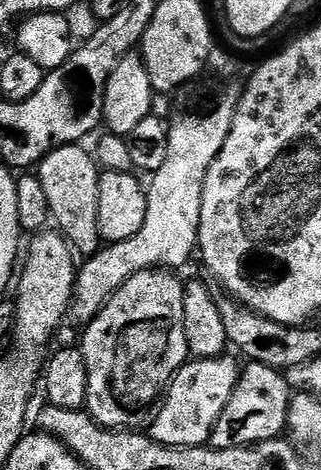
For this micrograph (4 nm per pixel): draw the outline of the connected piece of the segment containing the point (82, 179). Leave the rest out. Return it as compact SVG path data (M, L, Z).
M82 145L54 148L37 164L36 174L48 196L53 226L79 256L89 257L102 250L104 240L100 233L100 168L93 154L84 148Z

